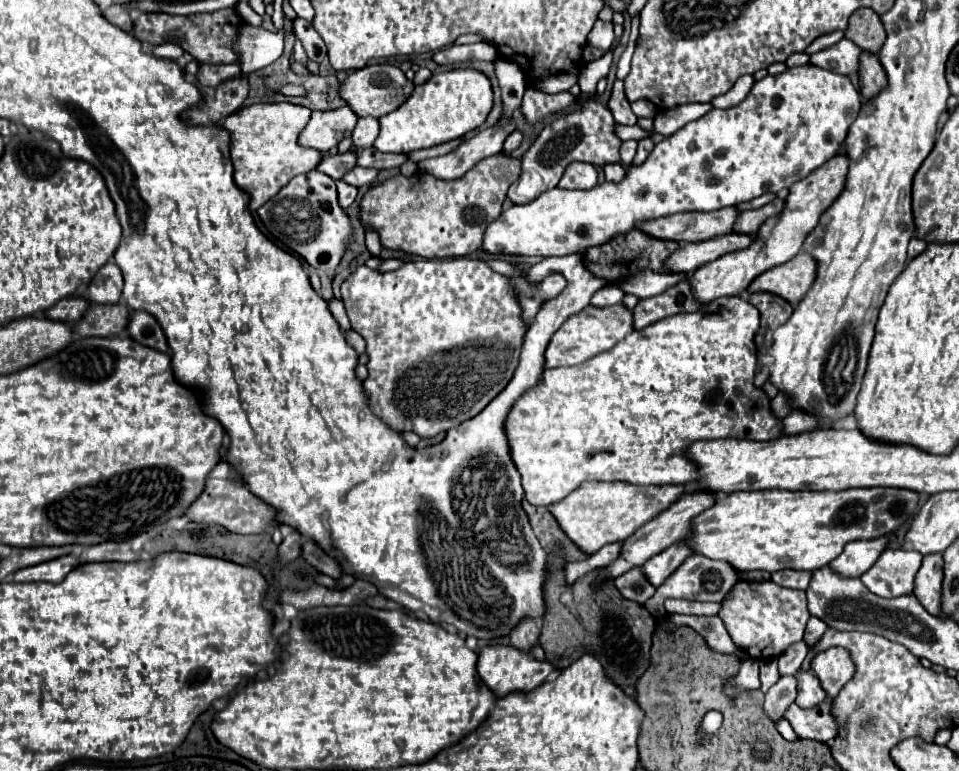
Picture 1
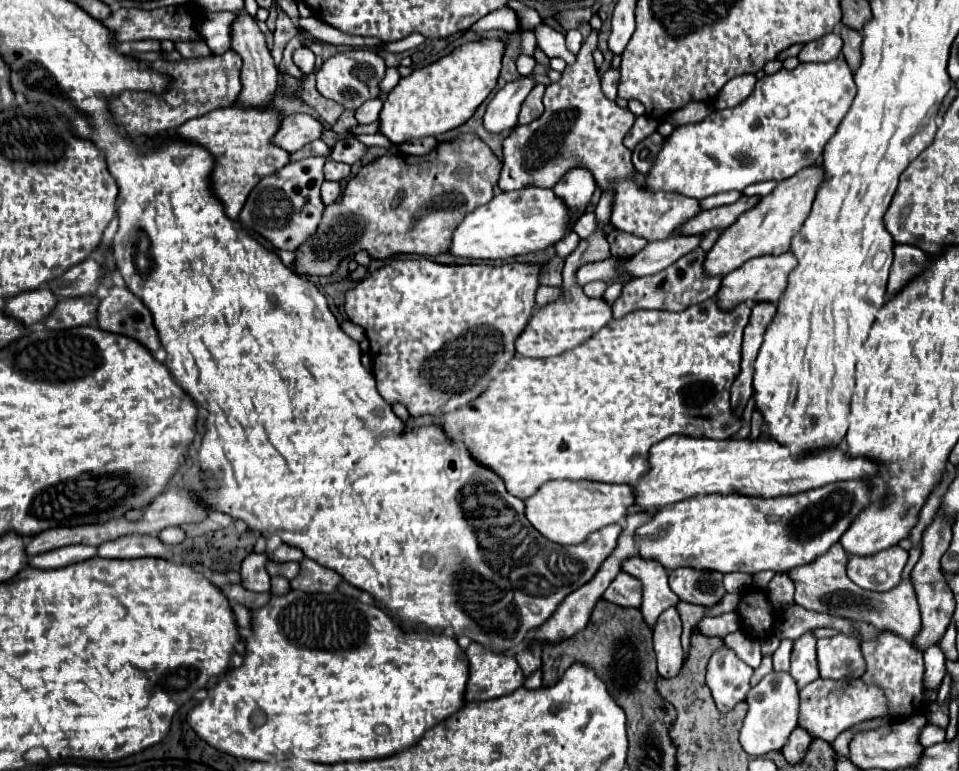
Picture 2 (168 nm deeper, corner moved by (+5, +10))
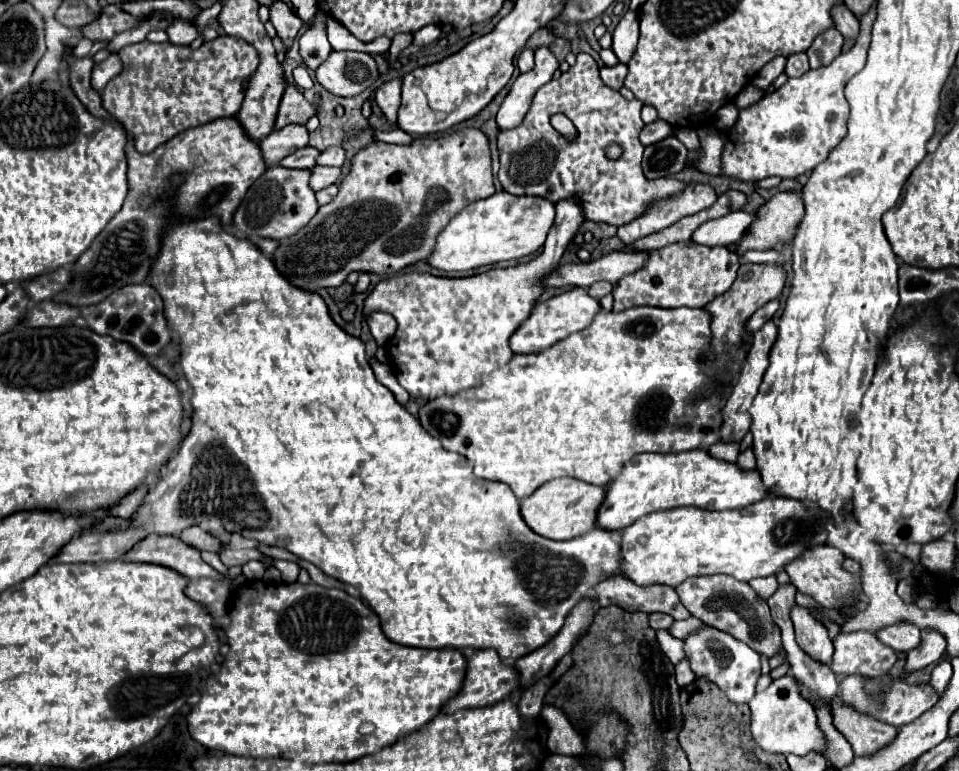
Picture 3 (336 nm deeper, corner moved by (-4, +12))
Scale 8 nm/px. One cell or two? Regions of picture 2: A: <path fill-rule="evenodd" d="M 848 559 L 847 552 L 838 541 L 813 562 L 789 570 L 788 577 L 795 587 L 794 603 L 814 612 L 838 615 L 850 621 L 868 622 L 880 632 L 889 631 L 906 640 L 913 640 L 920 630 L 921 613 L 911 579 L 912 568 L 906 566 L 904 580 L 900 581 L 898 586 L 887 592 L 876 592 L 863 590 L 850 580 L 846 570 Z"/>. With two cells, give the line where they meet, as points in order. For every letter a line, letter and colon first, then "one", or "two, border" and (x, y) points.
A: one

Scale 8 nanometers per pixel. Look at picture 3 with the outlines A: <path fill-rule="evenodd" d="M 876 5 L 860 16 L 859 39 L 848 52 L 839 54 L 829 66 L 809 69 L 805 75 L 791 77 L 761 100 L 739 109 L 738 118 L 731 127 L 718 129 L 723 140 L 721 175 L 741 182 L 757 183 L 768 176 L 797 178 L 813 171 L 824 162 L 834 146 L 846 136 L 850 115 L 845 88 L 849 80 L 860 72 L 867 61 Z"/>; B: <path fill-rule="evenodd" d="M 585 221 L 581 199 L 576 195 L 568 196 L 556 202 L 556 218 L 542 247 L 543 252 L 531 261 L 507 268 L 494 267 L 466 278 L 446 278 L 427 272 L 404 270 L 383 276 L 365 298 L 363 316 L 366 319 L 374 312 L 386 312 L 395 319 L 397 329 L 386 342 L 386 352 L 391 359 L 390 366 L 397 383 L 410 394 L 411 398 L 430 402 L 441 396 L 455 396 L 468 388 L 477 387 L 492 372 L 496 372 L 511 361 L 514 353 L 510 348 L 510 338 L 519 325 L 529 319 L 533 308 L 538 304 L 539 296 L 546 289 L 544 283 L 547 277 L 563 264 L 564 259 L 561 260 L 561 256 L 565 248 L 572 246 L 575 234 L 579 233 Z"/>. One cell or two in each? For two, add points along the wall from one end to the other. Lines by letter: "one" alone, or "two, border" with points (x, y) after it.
A: one
B: one

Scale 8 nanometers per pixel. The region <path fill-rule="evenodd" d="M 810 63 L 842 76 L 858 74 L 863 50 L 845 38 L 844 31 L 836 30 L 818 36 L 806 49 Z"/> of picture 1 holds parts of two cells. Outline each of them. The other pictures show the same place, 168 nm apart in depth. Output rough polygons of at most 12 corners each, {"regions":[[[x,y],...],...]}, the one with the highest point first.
{"regions":[[[841,30],[822,34],[810,44],[809,55],[834,46],[845,33]],[[843,37],[810,55],[810,63],[842,76],[858,74],[863,50]]]}

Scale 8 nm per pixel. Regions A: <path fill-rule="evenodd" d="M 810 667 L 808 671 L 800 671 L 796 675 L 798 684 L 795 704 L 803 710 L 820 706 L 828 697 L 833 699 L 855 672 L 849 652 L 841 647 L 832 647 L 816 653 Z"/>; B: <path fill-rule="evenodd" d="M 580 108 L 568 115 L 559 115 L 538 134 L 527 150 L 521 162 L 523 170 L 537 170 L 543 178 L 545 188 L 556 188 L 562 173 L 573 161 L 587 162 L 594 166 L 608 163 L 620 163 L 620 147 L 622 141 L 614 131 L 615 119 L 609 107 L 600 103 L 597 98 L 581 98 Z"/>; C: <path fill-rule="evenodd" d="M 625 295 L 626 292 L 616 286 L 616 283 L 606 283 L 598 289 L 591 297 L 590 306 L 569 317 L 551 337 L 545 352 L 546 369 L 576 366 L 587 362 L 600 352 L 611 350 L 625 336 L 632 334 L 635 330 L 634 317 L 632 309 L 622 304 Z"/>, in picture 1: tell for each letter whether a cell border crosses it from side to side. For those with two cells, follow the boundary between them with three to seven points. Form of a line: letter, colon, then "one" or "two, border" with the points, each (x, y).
A: two, border (810, 669), (820, 683), (827, 697)
B: one
C: two, border (621, 304), (614, 303), (606, 306), (590, 305)

